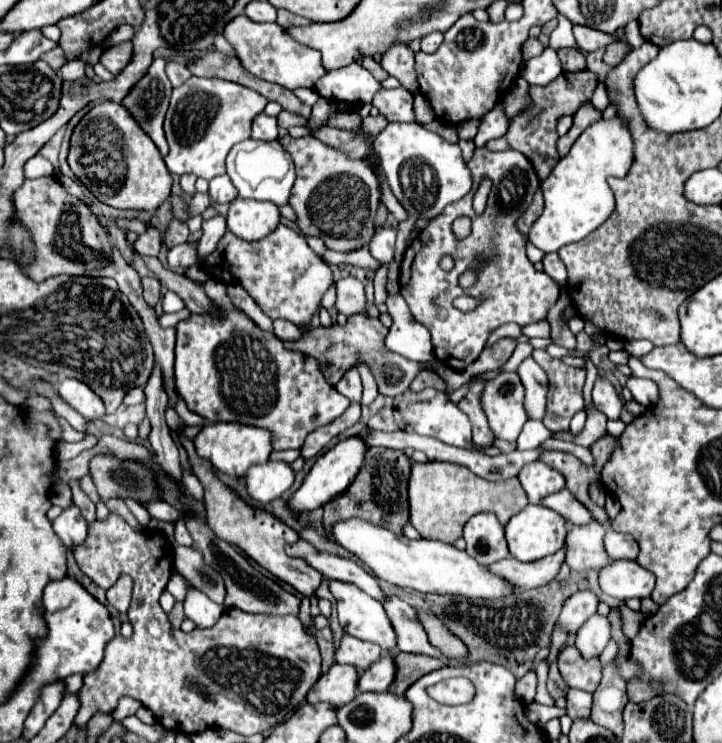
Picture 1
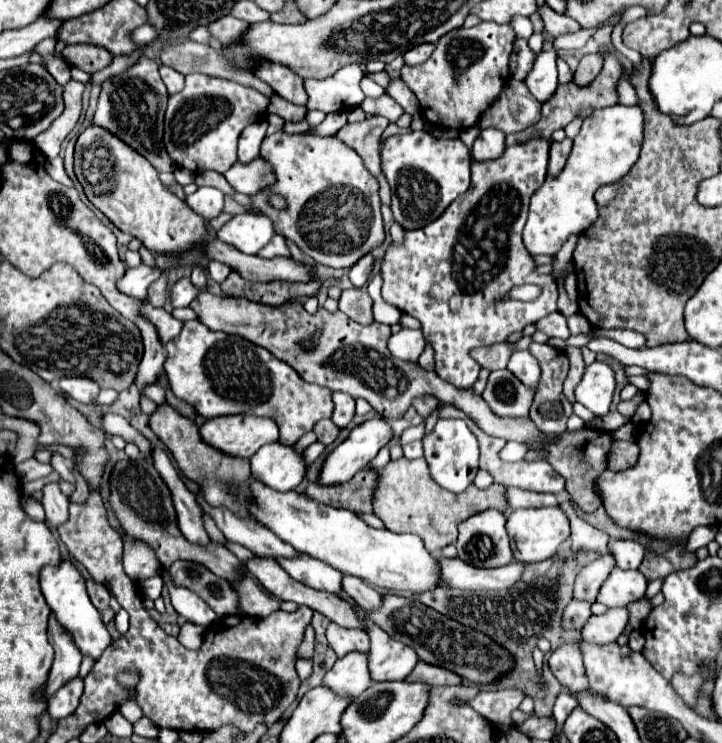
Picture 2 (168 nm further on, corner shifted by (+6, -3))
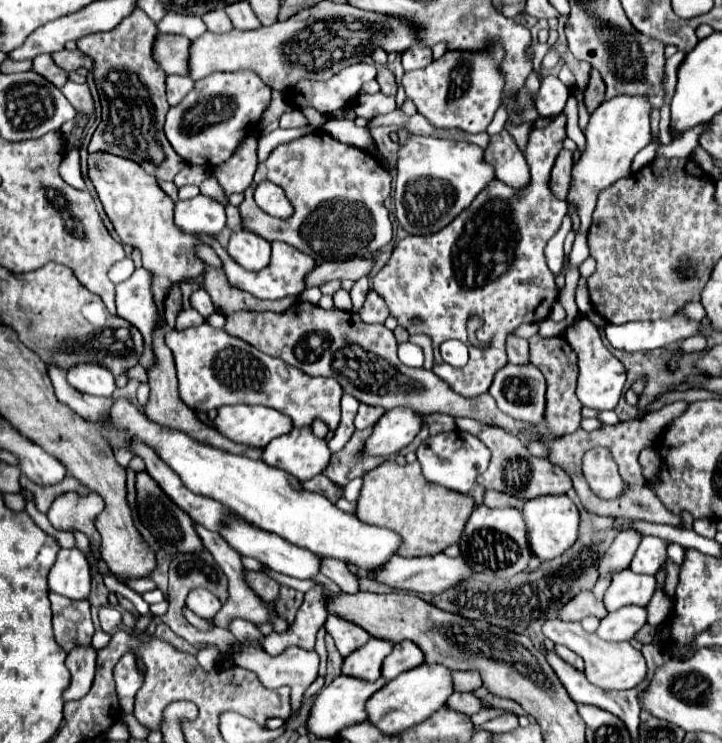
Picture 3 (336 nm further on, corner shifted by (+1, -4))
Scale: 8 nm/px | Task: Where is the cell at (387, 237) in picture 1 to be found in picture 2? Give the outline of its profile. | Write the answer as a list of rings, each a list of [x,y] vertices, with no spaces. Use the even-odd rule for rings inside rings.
[[[369,252],[367,256],[363,256],[359,262],[355,262],[355,264],[351,266],[349,278],[351,278],[353,286],[361,288],[363,284],[367,284],[369,276],[371,276],[371,272],[373,272],[373,262],[375,262],[375,260],[373,260],[373,254]]]

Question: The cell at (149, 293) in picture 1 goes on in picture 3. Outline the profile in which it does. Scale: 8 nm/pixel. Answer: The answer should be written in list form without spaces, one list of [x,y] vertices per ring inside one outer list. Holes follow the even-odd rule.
[[[172,287],[170,295],[166,297],[166,303],[164,303],[164,321],[166,321],[166,327],[168,329],[174,329],[176,315],[180,313],[180,309],[182,309],[182,293],[180,293],[180,287]]]

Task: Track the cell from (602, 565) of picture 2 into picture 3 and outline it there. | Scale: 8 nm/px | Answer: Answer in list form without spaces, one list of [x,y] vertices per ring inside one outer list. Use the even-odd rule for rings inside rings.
[[[626,529],[626,531],[618,533],[612,547],[606,551],[606,555],[600,561],[600,575],[626,569],[634,557],[636,545],[640,545],[640,537],[642,535],[634,529]]]

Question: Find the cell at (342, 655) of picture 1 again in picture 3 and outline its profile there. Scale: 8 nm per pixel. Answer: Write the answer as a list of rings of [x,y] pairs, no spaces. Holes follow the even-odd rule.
[[[330,615],[326,619],[324,627],[330,633],[330,637],[334,639],[336,649],[340,651],[342,657],[348,657],[352,651],[360,649],[370,639],[370,635],[364,629],[360,629],[358,625],[350,623],[350,621],[342,619],[342,617],[336,617],[336,615]]]

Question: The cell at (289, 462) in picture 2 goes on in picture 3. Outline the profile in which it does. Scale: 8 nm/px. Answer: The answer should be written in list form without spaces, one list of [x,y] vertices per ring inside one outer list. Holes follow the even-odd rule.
[[[292,427],[290,433],[266,445],[262,459],[294,475],[298,481],[306,481],[324,471],[330,455],[326,439],[318,439],[312,427]]]

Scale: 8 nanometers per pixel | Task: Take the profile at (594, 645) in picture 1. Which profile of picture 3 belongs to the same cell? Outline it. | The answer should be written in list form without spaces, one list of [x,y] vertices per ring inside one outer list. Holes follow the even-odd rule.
[[[628,605],[608,613],[608,617],[600,621],[596,635],[604,641],[630,641],[646,625],[646,617],[646,607]]]

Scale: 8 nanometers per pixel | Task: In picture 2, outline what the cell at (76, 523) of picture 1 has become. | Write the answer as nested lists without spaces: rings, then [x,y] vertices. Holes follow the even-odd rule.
[[[47,484],[43,488],[43,508],[47,514],[47,524],[59,528],[67,522],[69,516],[69,498],[59,490],[59,484]]]

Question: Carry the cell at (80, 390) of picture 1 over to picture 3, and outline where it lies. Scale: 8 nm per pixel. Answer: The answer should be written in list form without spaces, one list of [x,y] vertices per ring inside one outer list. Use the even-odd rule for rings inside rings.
[[[74,365],[68,369],[68,381],[80,393],[96,395],[96,397],[112,397],[116,383],[112,373],[100,365]]]

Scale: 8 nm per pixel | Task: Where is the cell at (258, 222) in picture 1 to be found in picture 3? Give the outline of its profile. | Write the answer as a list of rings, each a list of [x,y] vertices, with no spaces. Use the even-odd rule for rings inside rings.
[[[246,229],[232,233],[226,251],[246,271],[260,271],[270,261],[270,243]]]

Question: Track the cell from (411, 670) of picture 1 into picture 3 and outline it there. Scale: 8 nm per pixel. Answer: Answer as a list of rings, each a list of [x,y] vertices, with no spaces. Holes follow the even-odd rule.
[[[454,671],[452,673],[452,679],[454,679],[454,689],[456,691],[476,691],[478,687],[482,687],[482,681],[480,681],[480,673],[476,671]]]

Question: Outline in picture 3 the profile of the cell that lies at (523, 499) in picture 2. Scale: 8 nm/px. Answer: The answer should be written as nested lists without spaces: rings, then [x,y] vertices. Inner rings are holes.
[[[486,491],[482,503],[486,507],[492,507],[492,509],[494,507],[516,507],[516,509],[522,509],[522,505],[524,505],[524,501],[520,501],[516,497],[510,497],[506,493],[500,493],[500,491]]]

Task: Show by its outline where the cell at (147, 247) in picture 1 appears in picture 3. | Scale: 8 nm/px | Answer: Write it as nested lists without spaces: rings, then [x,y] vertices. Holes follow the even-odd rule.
[[[126,257],[126,259],[122,259],[110,267],[108,277],[112,283],[120,283],[120,281],[126,281],[132,275],[132,271],[134,271],[134,263],[130,257]]]

